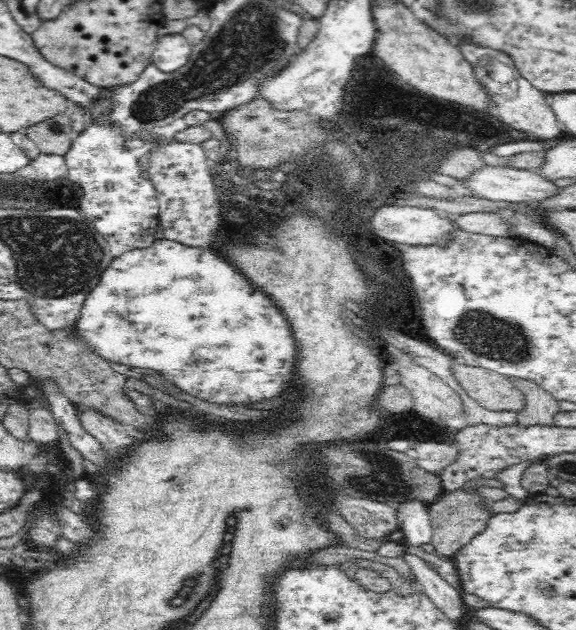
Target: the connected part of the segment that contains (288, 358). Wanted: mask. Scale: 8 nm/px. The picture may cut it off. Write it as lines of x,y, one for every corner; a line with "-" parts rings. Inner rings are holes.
154,239
148,247
133,249
115,257
108,265
108,269
102,273
100,283
86,297
80,317
74,324
82,339
86,340
90,347
94,348
94,351
105,360
125,364
130,368
150,368
156,369
158,373
166,373
166,378
170,377
170,381
174,381
174,385
182,385
182,389
186,389
186,393
198,393
198,397
202,397
205,401
244,403
244,401
258,401
258,399
266,399
266,397
276,397
288,387
290,377
292,377
292,365
294,365
294,345
292,343
294,341
292,341
290,329
288,329
286,321
282,321
282,315
278,313
278,309
274,309
274,305
270,303
268,297
264,297
258,289
254,289
250,283
246,283
212,249
200,246
190,247
177,241

